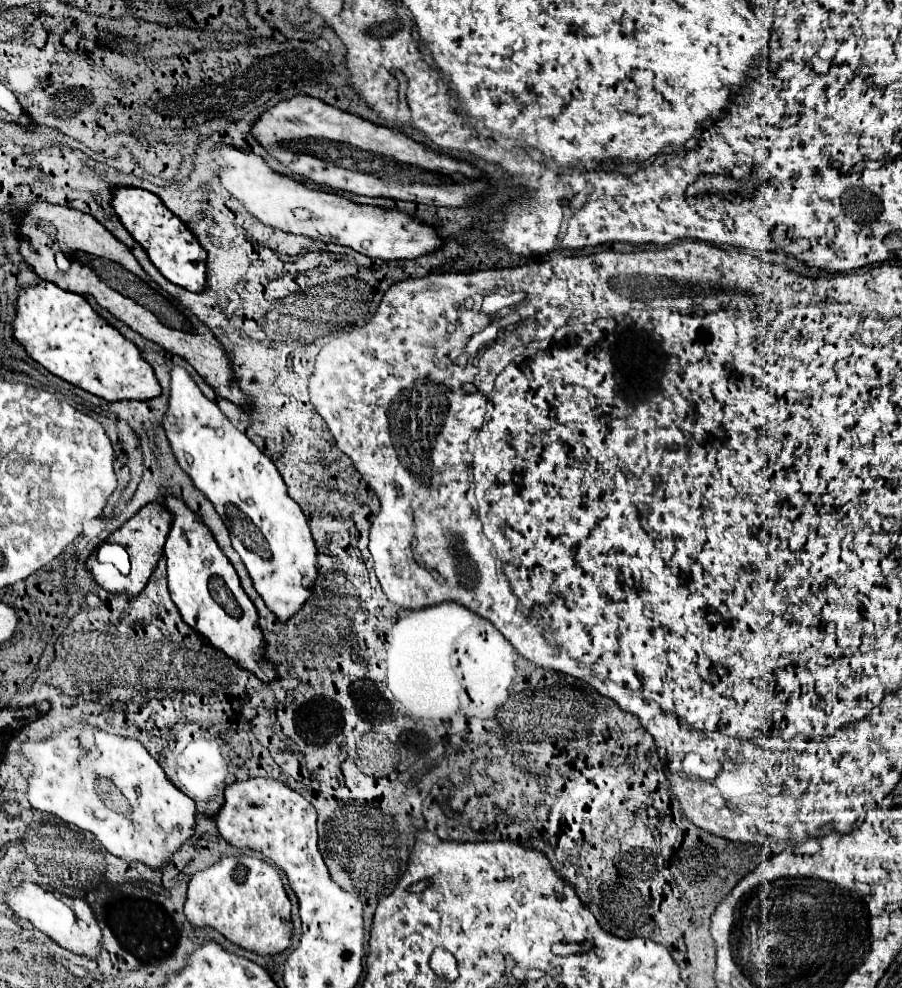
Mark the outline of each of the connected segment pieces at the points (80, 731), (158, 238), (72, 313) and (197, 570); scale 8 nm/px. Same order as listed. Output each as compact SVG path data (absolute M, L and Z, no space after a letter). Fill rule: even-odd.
M84 723L80 727L62 727L48 739L24 741L18 753L22 753L22 757L32 765L32 773L26 777L30 805L94 833L106 851L116 857L142 861L148 867L158 869L166 865L172 853L194 833L194 801L166 779L158 761L134 737L114 735ZM128 765L132 767L132 775L126 771Z
M116 185L110 189L110 193L112 209L120 217L124 229L142 245L156 269L168 281L188 291L202 291L206 287L206 251L200 247L192 231L150 191Z
M46 281L18 289L12 337L24 347L28 357L38 361L52 375L106 401L142 401L160 393L156 375L142 359L138 347L108 325L82 295L64 291L56 283Z
M164 493L160 497L160 503L172 513L172 531L166 539L164 555L168 559L168 589L172 595L172 601L176 603L182 619L196 629L208 643L224 651L228 657L232 657L240 667L254 671L262 681L274 679L274 671L266 661L262 661L264 653L264 639L262 631L258 631L256 619L256 607L240 587L240 579L232 567L232 563L226 559L222 549L218 547L212 531L204 525L198 513L194 513L180 497ZM210 559L212 565L204 567L204 561ZM234 607L240 607L240 615L230 615L226 611Z

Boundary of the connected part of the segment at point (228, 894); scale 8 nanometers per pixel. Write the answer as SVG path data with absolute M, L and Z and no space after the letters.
M228 855L192 875L184 913L194 927L214 927L232 943L260 955L274 955L290 947L290 899L280 873L252 855Z

